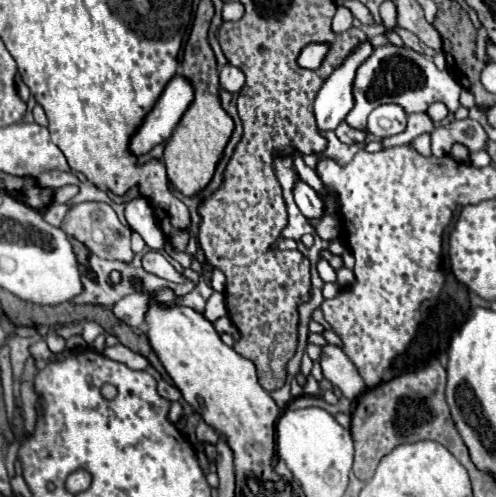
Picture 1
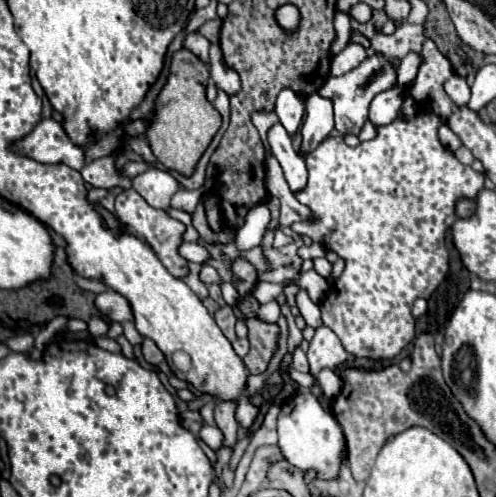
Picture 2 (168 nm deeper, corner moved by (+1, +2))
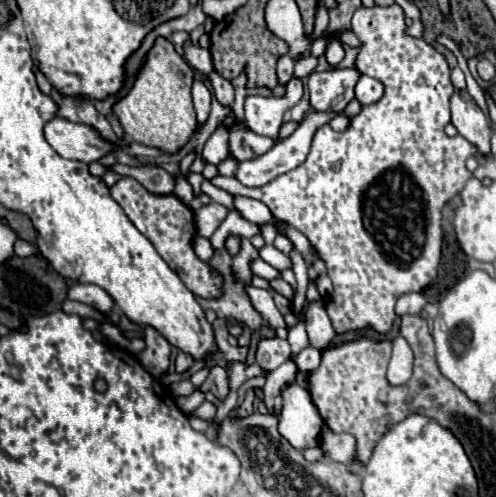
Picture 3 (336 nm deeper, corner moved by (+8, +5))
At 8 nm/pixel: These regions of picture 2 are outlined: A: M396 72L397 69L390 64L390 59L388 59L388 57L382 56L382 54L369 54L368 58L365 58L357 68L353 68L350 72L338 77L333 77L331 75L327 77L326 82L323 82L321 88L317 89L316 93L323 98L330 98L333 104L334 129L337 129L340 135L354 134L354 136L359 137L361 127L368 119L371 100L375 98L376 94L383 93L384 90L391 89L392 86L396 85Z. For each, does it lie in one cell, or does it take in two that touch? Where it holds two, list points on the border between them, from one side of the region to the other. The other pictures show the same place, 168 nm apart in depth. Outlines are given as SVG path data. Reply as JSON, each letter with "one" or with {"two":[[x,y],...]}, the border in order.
{"A":"one"}

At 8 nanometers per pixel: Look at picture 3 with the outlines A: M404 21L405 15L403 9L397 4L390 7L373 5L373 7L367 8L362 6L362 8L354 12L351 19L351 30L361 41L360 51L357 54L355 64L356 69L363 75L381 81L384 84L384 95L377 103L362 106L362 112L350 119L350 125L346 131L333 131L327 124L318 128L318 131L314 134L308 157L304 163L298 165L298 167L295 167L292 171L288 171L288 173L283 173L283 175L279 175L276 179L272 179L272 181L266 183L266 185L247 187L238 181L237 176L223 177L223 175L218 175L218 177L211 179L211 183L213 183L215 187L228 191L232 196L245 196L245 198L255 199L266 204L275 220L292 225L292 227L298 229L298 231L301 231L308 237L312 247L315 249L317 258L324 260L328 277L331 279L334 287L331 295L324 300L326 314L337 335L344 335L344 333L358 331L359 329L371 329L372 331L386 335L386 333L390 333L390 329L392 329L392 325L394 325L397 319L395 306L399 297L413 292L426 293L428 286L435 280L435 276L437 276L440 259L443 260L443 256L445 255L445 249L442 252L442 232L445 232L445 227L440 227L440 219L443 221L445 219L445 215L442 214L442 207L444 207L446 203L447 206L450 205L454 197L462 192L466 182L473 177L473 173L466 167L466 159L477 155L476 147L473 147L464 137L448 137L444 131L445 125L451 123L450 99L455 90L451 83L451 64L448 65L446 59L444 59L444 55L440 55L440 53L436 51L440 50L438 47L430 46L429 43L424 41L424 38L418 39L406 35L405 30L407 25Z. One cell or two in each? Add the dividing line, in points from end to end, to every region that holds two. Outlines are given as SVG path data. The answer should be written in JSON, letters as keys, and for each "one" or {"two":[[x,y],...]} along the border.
{"A":"one"}

